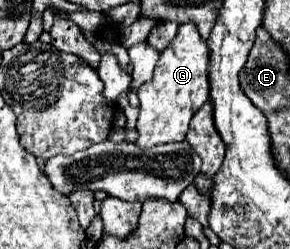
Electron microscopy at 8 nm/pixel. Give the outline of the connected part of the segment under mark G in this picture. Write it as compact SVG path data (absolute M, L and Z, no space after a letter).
M195 23L179 25L177 35L159 55L153 79L143 83L137 93L141 105L137 119L139 137L135 145L147 149L167 141L183 141L191 117L209 99L209 47L199 35Z

